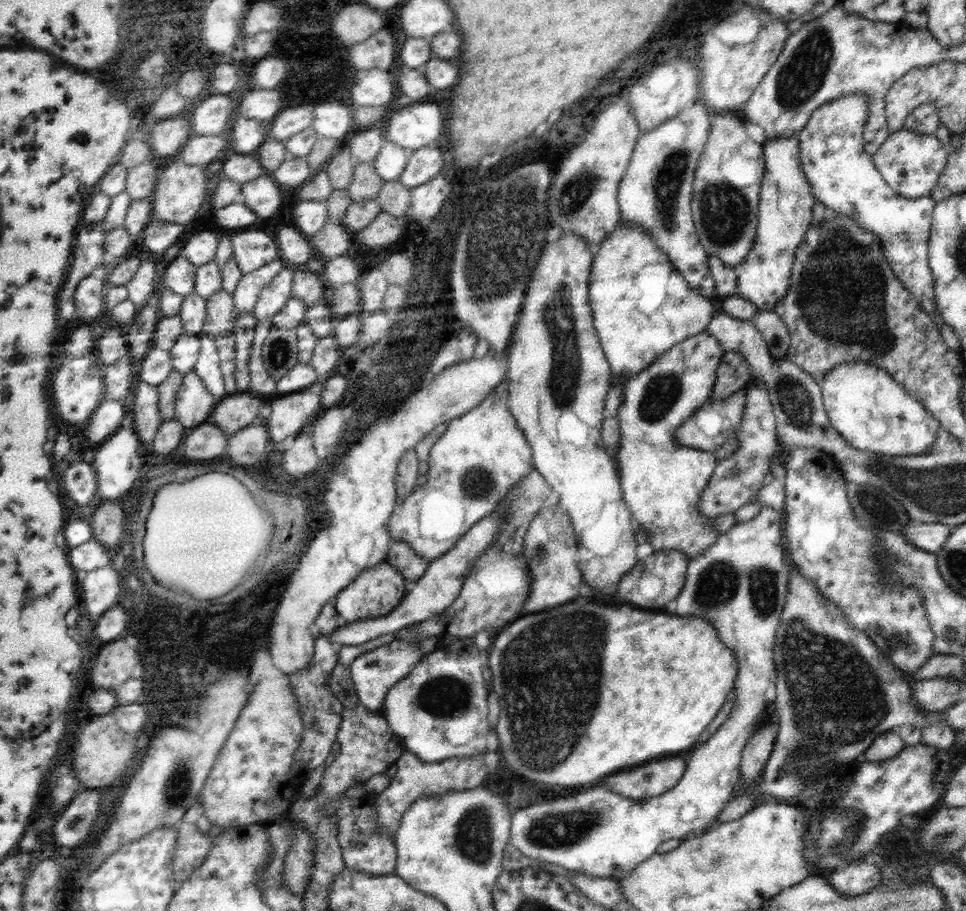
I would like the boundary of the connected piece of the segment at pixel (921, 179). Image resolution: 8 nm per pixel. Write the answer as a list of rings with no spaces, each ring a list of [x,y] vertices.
[[[906,128],[888,134],[877,152],[871,156],[888,186],[906,198],[920,198],[930,194],[947,163],[950,149],[940,143],[935,135],[917,133]]]

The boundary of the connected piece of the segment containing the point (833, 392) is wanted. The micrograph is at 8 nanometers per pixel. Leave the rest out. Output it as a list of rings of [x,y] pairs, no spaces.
[[[843,362],[818,380],[828,420],[845,442],[856,450],[896,457],[920,454],[927,451],[942,429],[939,421],[919,400],[906,394],[901,384],[873,362]]]

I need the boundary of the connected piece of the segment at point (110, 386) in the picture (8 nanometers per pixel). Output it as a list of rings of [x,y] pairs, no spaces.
[[[128,354],[121,356],[114,364],[102,365],[99,368],[103,374],[105,390],[112,400],[124,400],[128,398],[130,382],[132,382],[132,359]]]

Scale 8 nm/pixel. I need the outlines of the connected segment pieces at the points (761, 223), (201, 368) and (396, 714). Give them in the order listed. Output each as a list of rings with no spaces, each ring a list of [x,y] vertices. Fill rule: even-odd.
[[[796,136],[766,138],[763,144],[764,178],[759,192],[756,238],[744,262],[736,266],[737,294],[750,300],[757,310],[773,310],[789,289],[791,270],[798,245],[810,228],[815,198],[802,172],[800,141]]]
[[[200,332],[198,336],[201,347],[193,371],[204,382],[208,392],[216,400],[220,401],[225,397],[227,392],[225,391],[225,382],[219,363],[219,352],[215,345],[215,339],[210,338],[203,332]]]
[[[474,638],[444,642],[435,652],[423,655],[408,676],[390,687],[381,713],[394,734],[404,741],[405,748],[413,752],[422,762],[432,764],[450,758],[474,758],[485,754],[486,742],[454,746],[444,736],[444,722],[460,714],[464,708],[474,708],[484,716],[482,724],[486,728],[484,730],[480,726],[478,734],[486,736],[486,732],[492,728],[486,722],[488,684],[488,673],[482,665]]]

